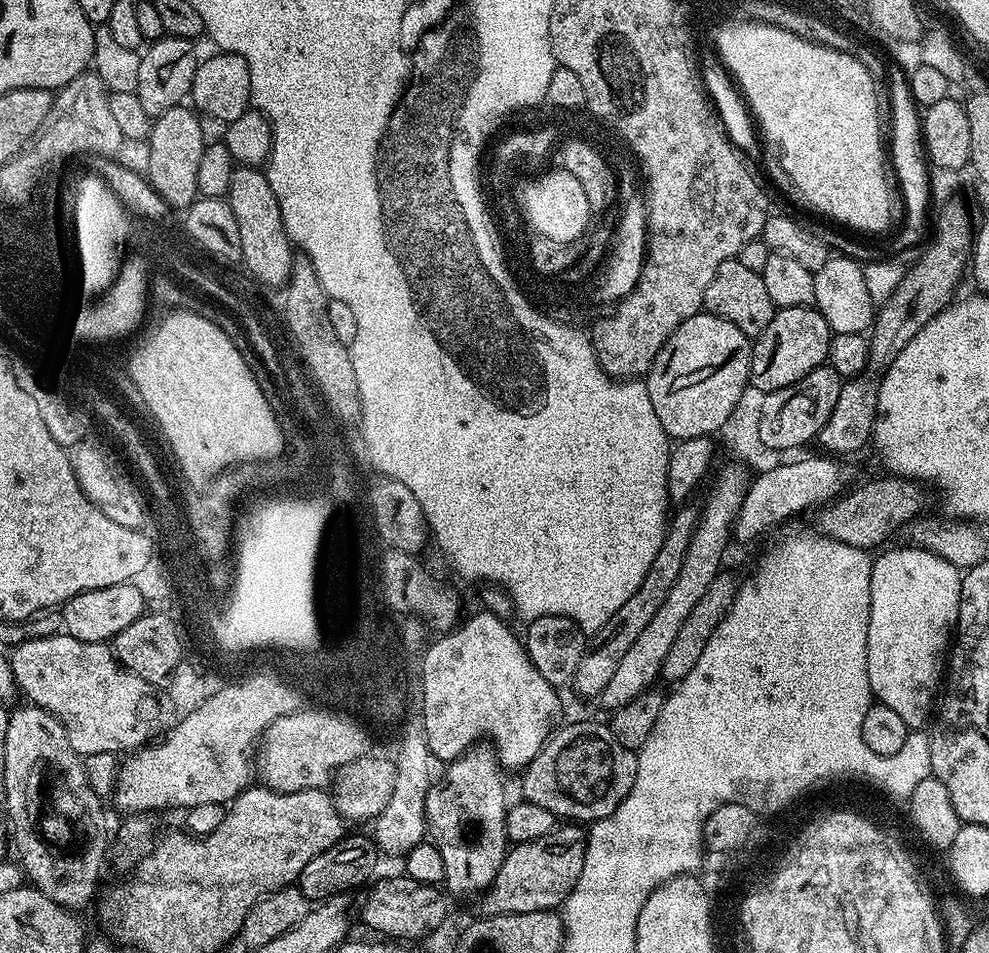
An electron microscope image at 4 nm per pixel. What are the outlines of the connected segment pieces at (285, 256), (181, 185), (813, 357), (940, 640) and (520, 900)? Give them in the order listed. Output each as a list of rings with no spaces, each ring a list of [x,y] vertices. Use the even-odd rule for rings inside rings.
[[[237,166],[230,178],[230,190],[226,199],[238,222],[243,263],[247,271],[261,285],[278,286],[284,281],[284,272],[288,272],[292,266],[294,245],[284,229],[282,210],[278,210],[278,198],[274,198],[274,190],[270,190],[267,175],[259,167]]]
[[[177,106],[153,119],[152,132],[146,141],[146,179],[170,208],[187,210],[198,199],[198,161],[202,159],[204,145],[199,115],[191,107]]]
[[[814,306],[779,309],[770,326],[766,326],[766,330],[762,330],[762,334],[755,337],[748,375],[749,385],[753,389],[756,387],[760,394],[794,386],[794,382],[806,378],[806,374],[810,374],[827,361],[833,335],[826,318],[822,318],[822,314]]]
[[[907,547],[873,559],[866,670],[873,697],[890,706],[909,730],[916,730],[929,723],[946,676],[950,633],[960,613],[962,572],[938,554]]]
[[[561,823],[550,834],[534,842],[512,844],[504,856],[494,882],[479,897],[481,917],[501,916],[507,912],[551,912],[563,905],[574,890],[582,862],[586,858],[586,832],[579,823]],[[581,828],[581,829],[580,829]]]

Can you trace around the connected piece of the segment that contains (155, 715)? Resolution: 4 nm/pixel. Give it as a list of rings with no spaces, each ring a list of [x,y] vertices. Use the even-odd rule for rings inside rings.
[[[67,634],[43,636],[15,645],[11,649],[10,659],[17,689],[23,695],[25,692],[35,707],[45,708],[60,719],[70,738],[70,746],[82,758],[90,754],[128,754],[139,750],[155,741],[161,734],[167,733],[178,719],[175,711],[164,712],[166,700],[164,696],[162,698],[156,693],[159,692],[157,685],[146,682],[141,676],[136,676],[124,668],[107,643],[79,641]]]

